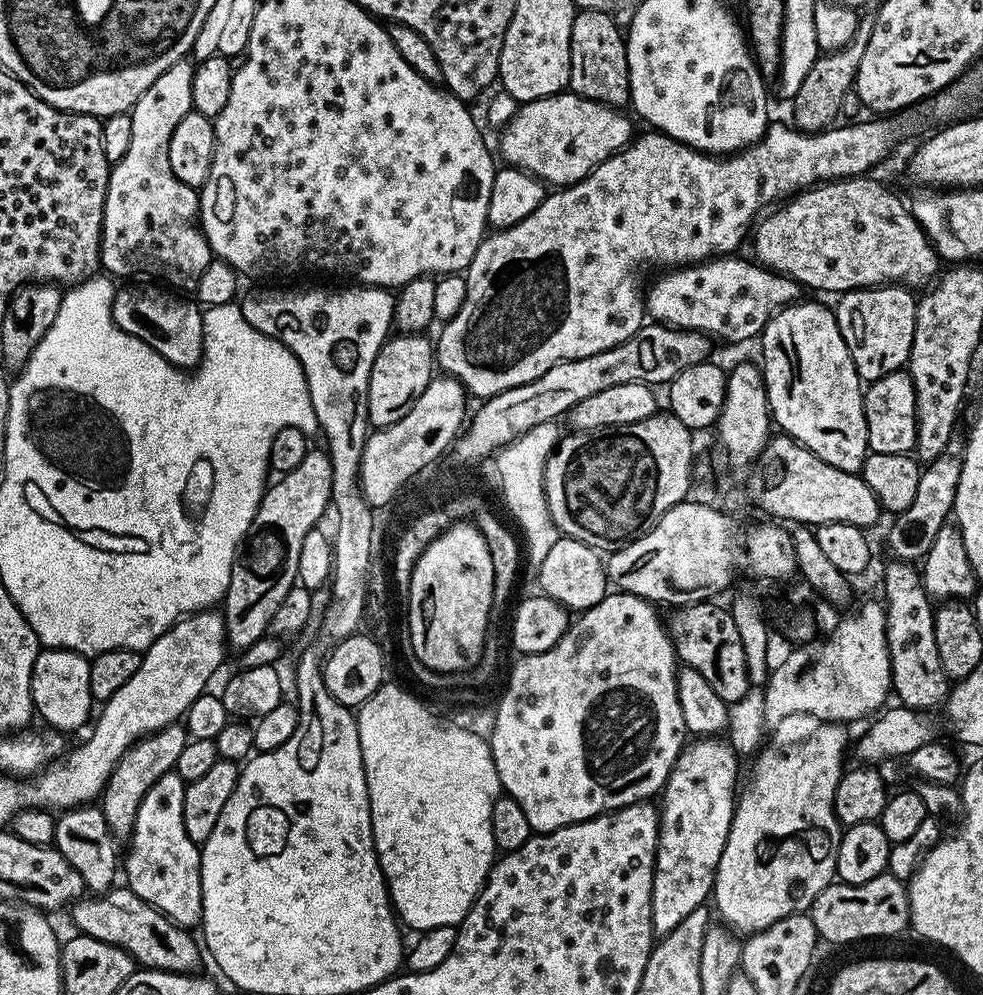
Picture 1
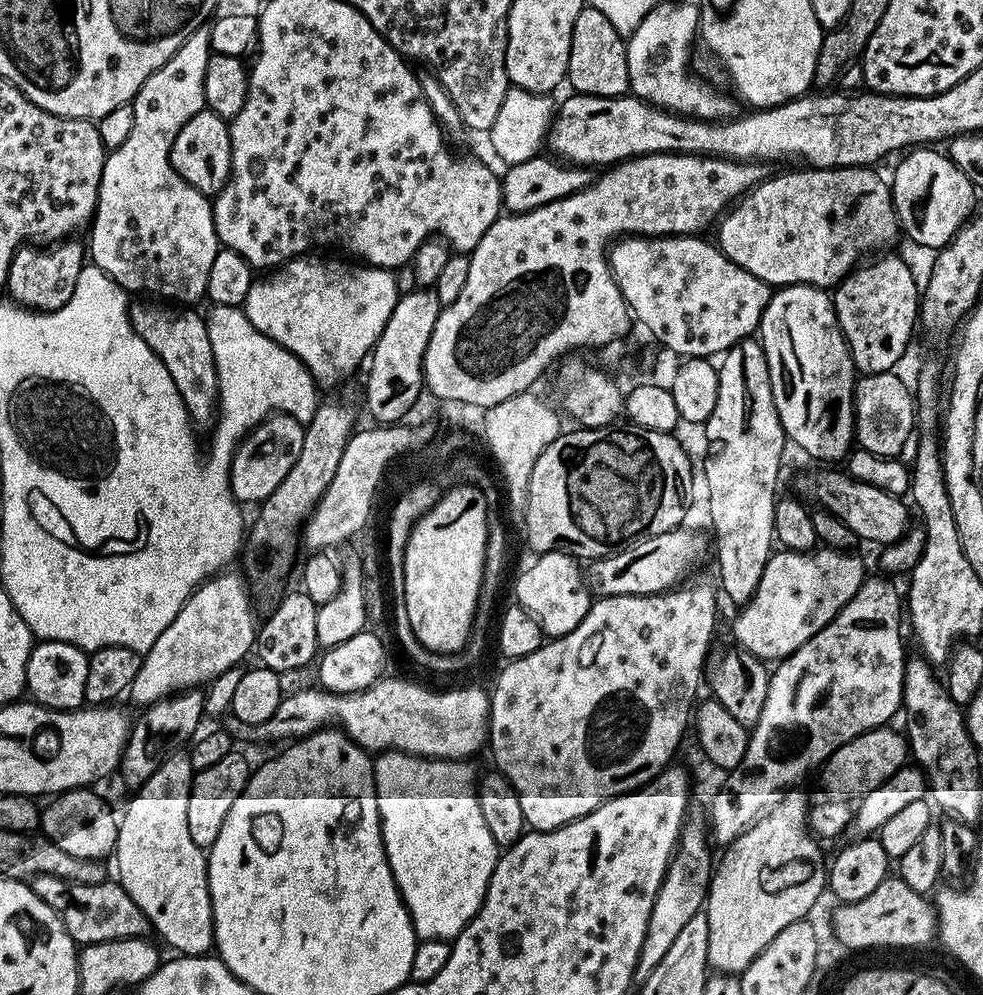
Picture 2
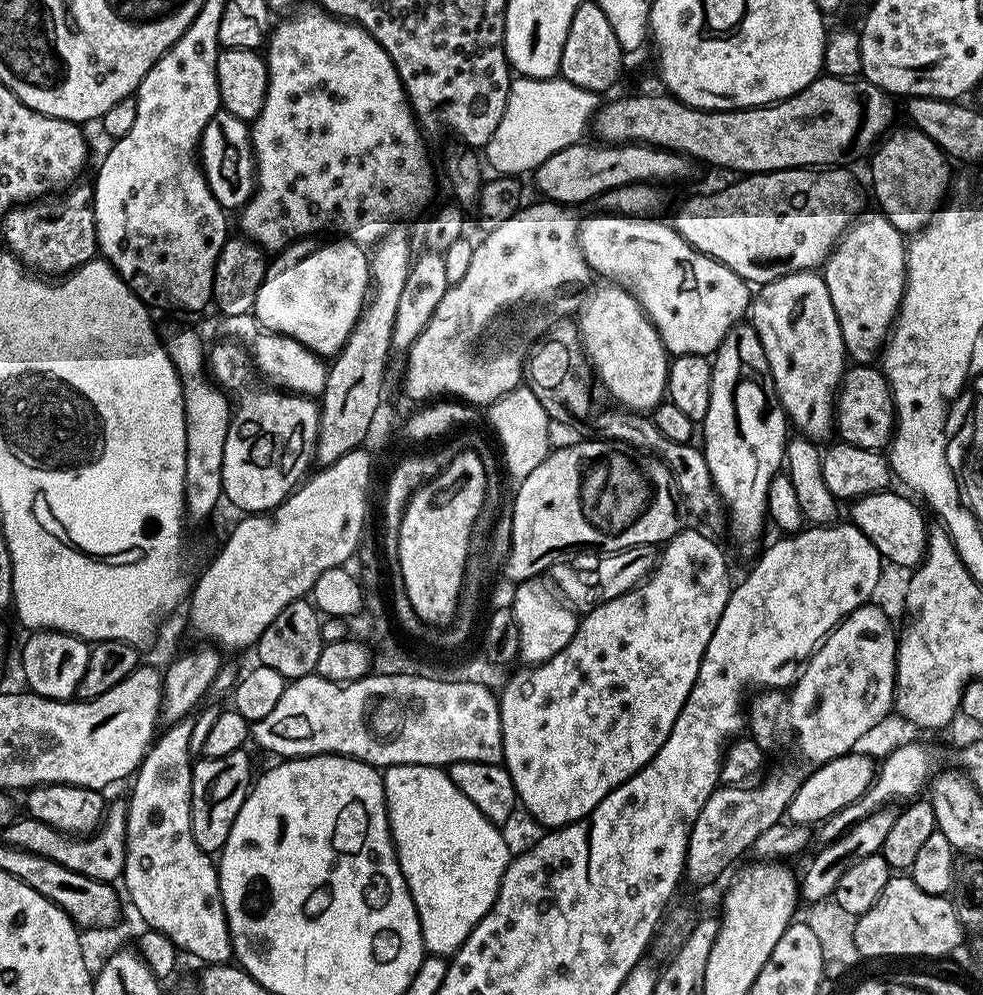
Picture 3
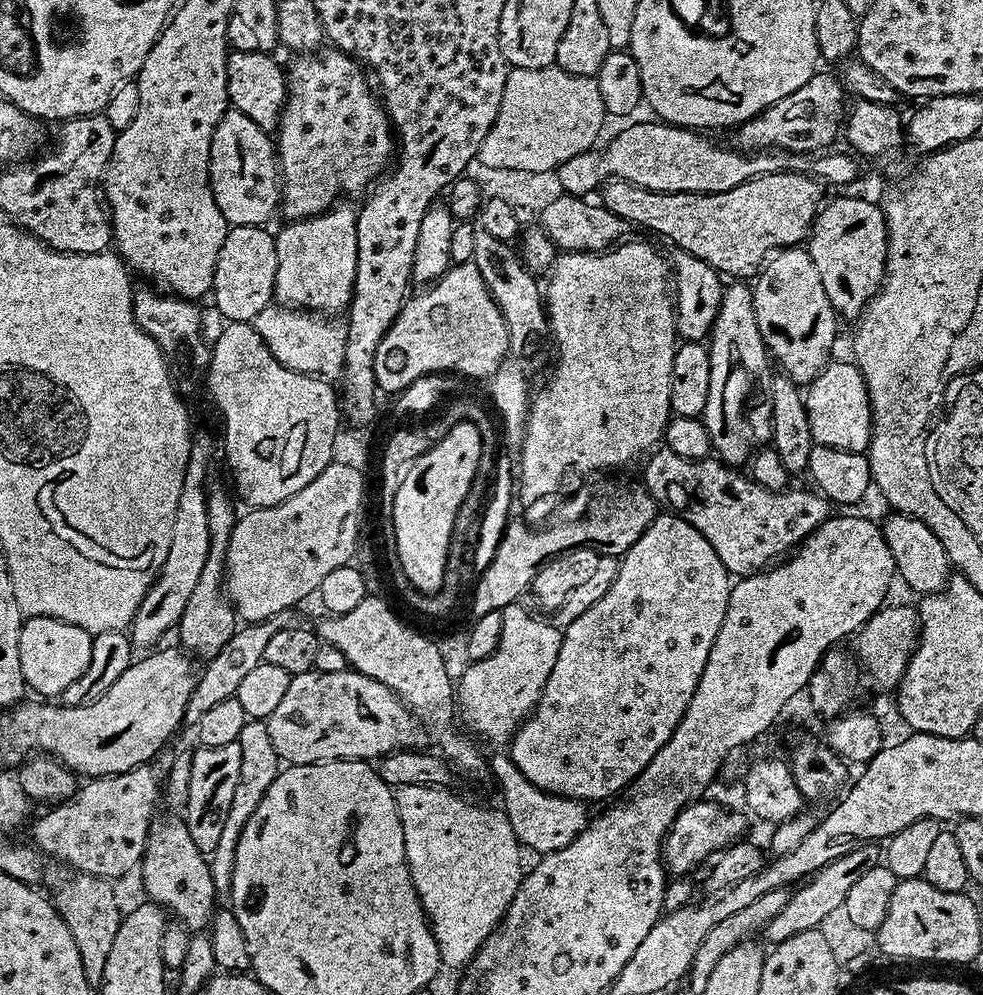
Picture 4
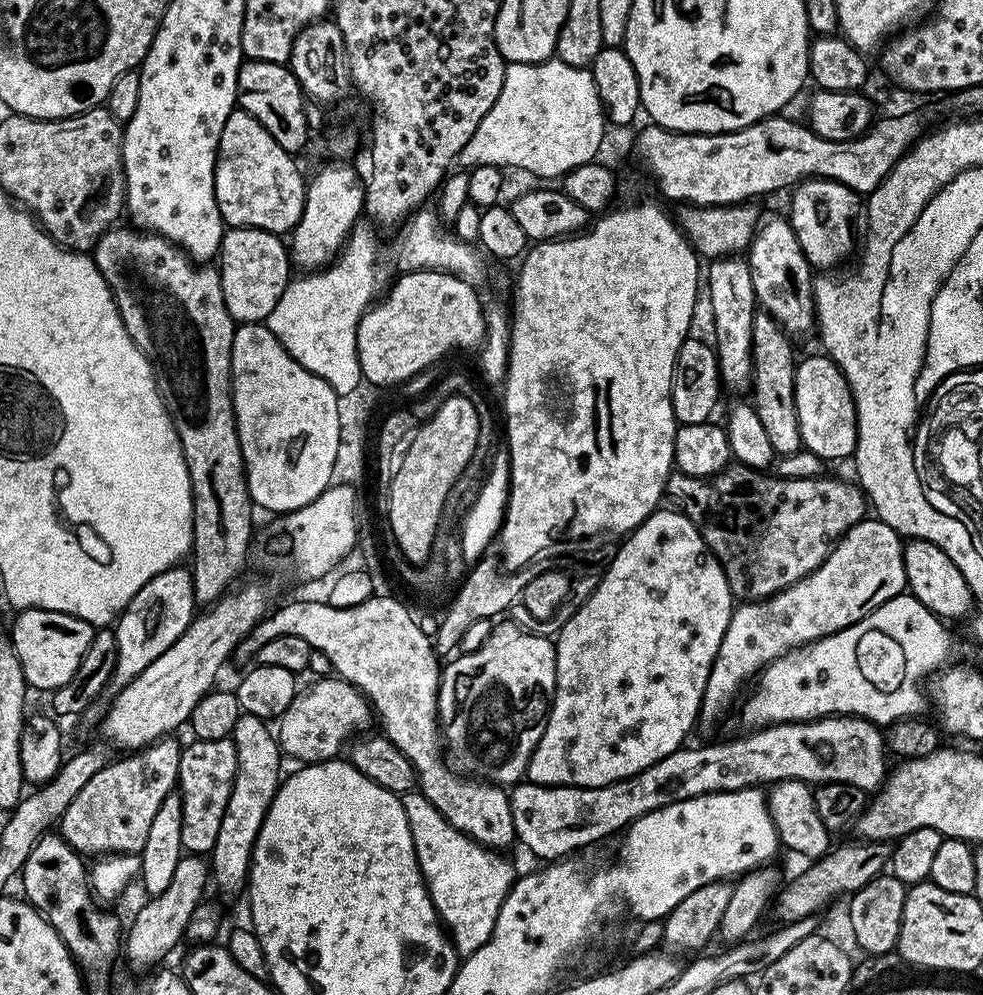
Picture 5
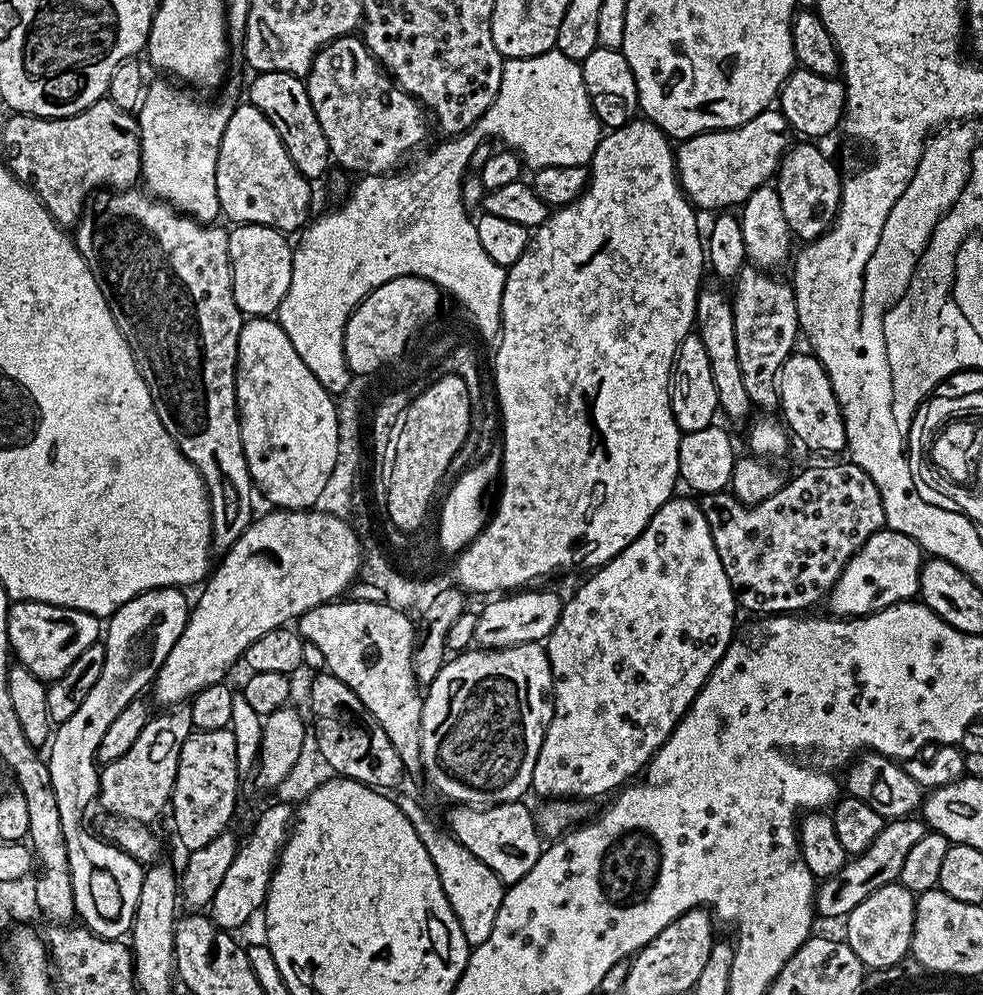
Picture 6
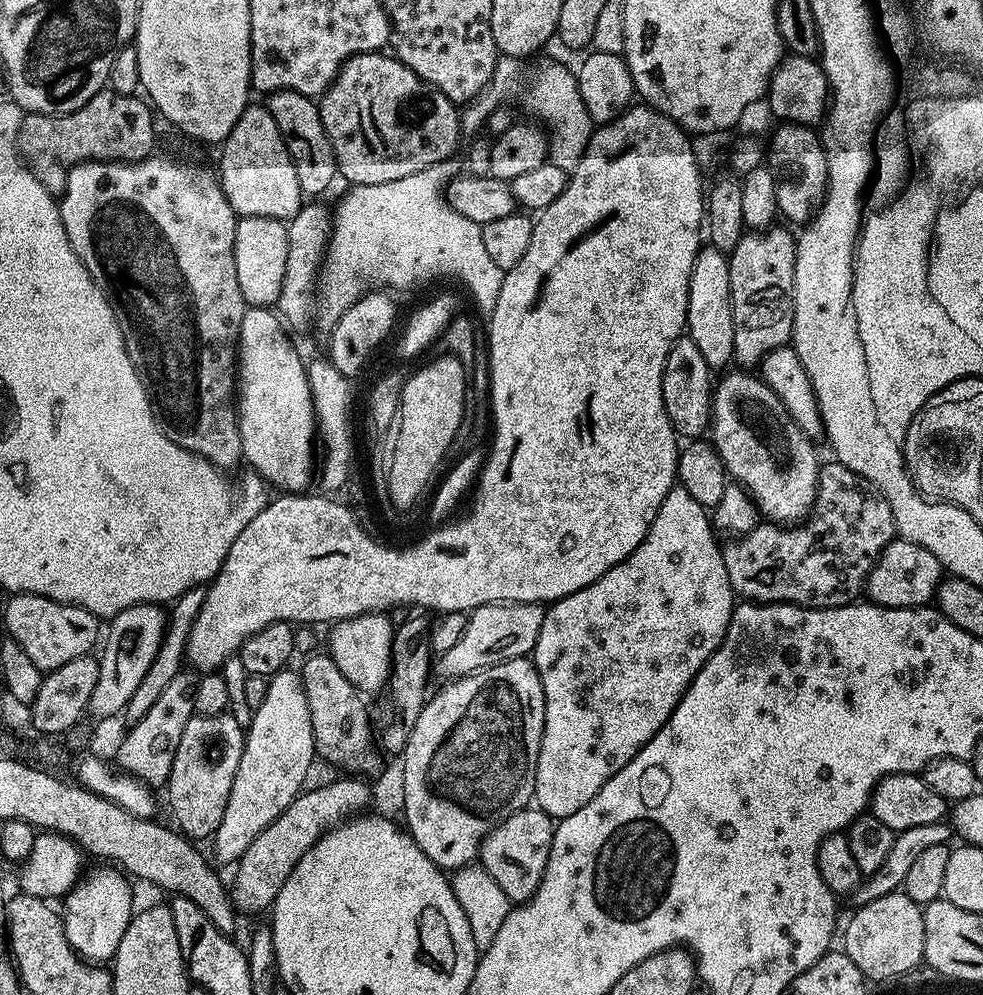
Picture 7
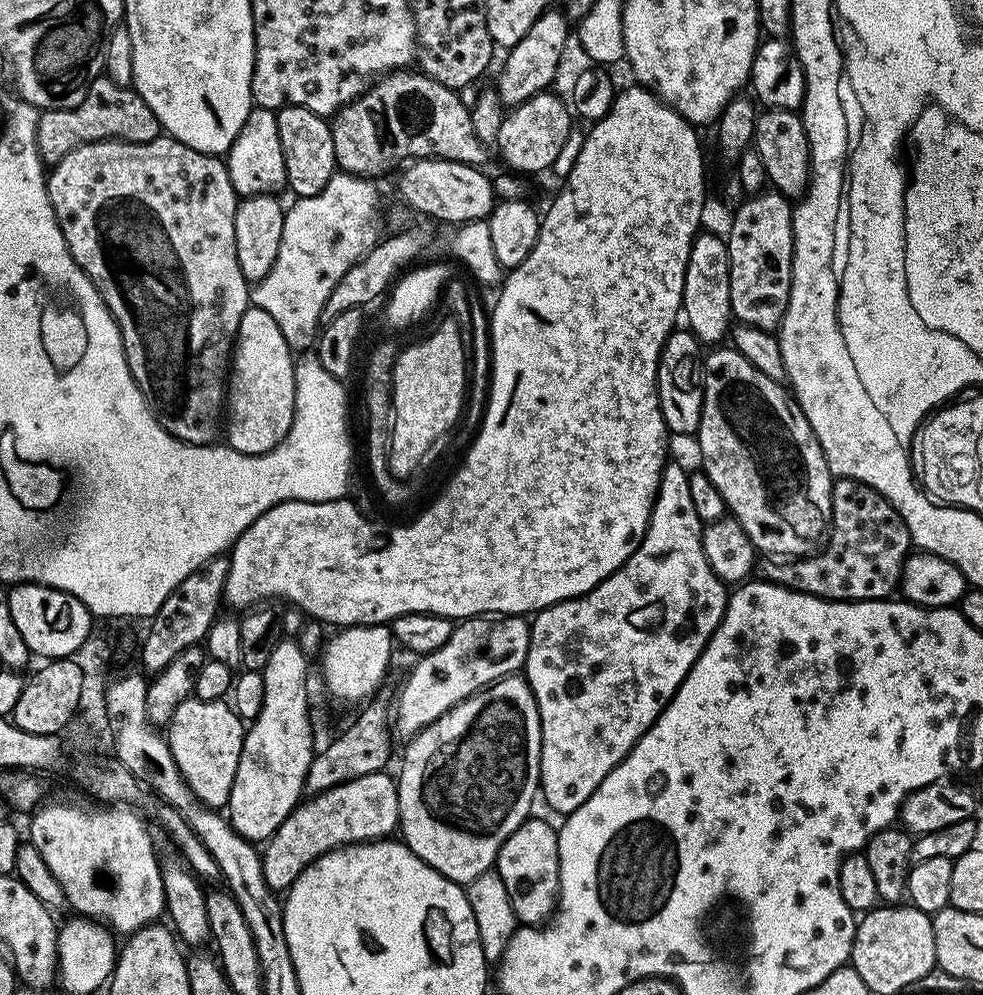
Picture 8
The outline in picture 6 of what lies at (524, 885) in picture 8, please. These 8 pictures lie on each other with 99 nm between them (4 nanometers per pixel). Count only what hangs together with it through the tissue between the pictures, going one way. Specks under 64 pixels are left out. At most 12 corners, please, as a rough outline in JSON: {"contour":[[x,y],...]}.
{"contour":[[524,802],[452,806],[447,831],[501,884],[542,851]]}

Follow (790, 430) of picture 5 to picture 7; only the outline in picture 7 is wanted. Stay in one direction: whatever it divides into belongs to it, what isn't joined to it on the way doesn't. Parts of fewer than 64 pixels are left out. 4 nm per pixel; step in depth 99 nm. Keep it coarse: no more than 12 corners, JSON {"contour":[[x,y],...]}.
{"contour":[[745,231],[728,256],[734,360],[792,338],[797,237]]}

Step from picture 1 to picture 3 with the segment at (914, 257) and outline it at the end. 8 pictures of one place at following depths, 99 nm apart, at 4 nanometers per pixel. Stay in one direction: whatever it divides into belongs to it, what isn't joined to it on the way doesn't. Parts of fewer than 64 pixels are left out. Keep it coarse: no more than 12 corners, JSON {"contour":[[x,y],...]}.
{"contour":[[844,166],[753,172],[670,217],[752,286],[816,270],[861,211]]}

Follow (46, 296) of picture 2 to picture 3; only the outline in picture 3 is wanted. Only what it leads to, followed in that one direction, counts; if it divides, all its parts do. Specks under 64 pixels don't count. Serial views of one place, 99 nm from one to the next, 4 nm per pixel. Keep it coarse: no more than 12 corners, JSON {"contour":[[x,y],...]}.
{"contour":[[91,183],[18,204],[7,251],[40,274],[97,259]]}

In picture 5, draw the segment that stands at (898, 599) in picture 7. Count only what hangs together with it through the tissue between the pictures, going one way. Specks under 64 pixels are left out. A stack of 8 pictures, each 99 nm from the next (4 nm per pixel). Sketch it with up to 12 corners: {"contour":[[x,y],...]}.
{"contour":[[859,520],[818,570],[737,603],[699,719],[772,660],[854,626],[908,583],[900,533]]}

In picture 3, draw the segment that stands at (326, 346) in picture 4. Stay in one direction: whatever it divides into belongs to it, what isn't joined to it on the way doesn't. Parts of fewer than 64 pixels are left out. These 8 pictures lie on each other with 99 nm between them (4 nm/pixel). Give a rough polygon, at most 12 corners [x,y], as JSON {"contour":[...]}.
{"contour":[[252,312],[224,316],[225,337],[248,349],[269,385],[309,398],[329,365]]}

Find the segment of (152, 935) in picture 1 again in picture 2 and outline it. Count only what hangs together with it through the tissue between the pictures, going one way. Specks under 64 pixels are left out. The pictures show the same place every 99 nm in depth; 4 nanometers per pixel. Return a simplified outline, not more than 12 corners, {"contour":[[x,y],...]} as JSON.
{"contour":[[42,874],[30,887],[77,945],[149,935],[118,882]]}

